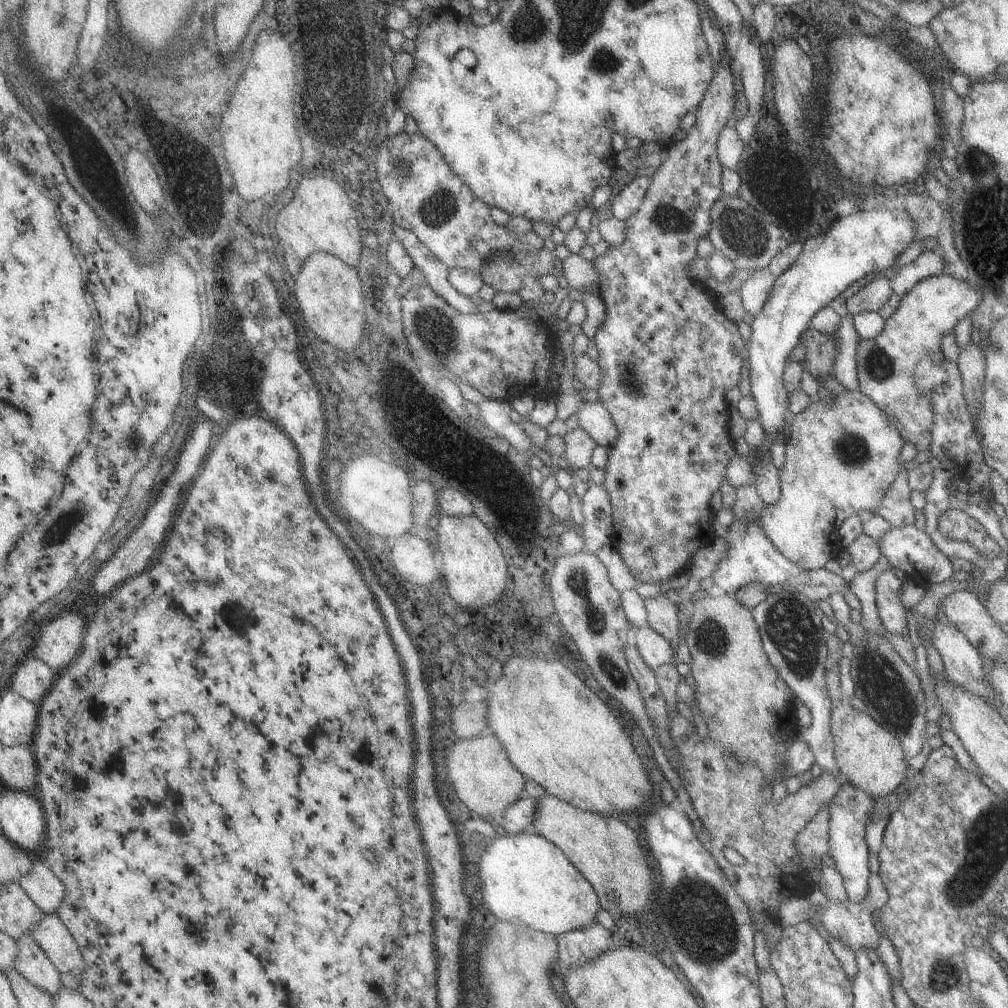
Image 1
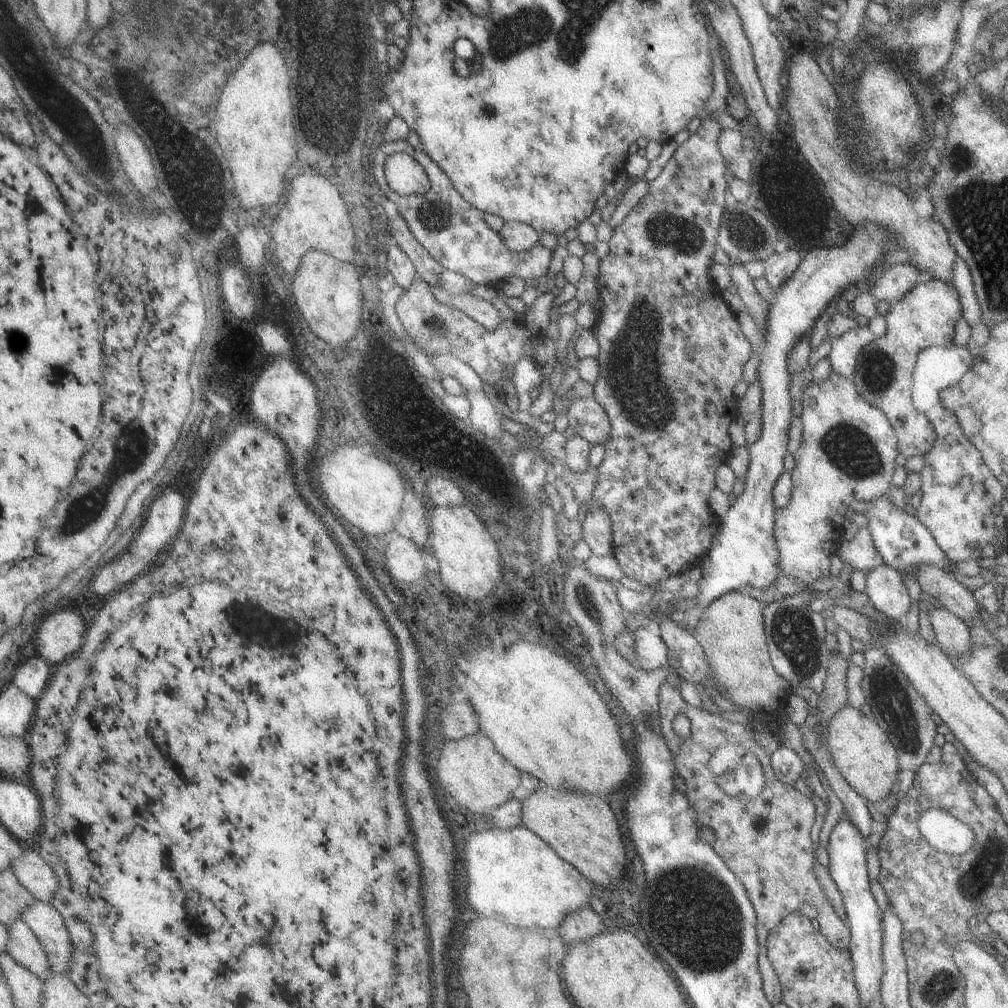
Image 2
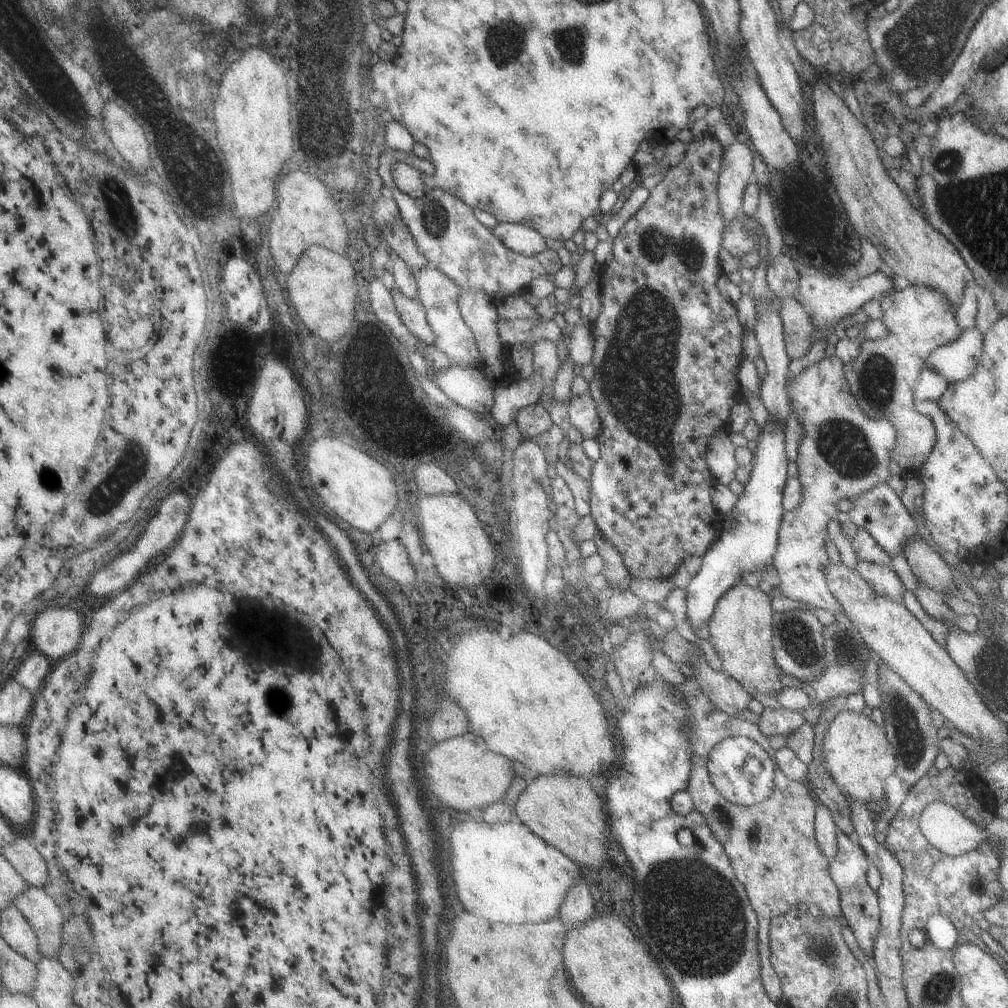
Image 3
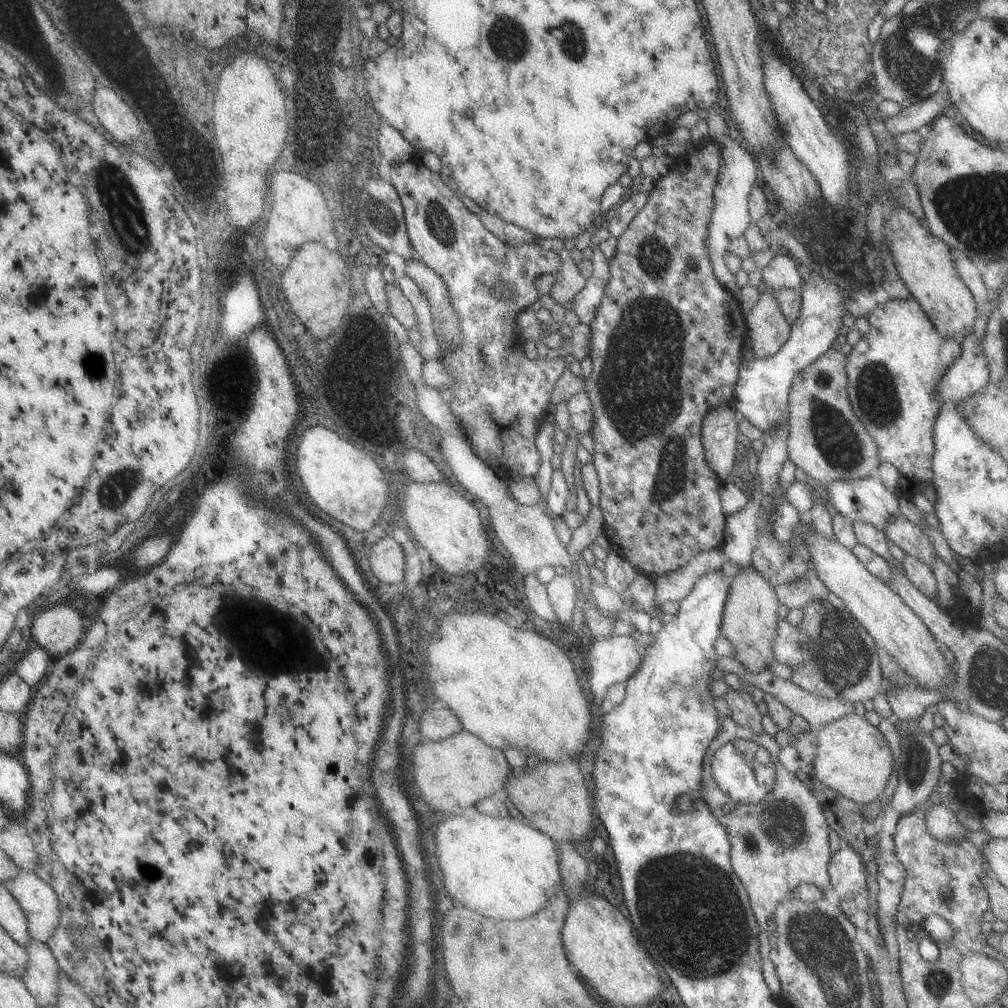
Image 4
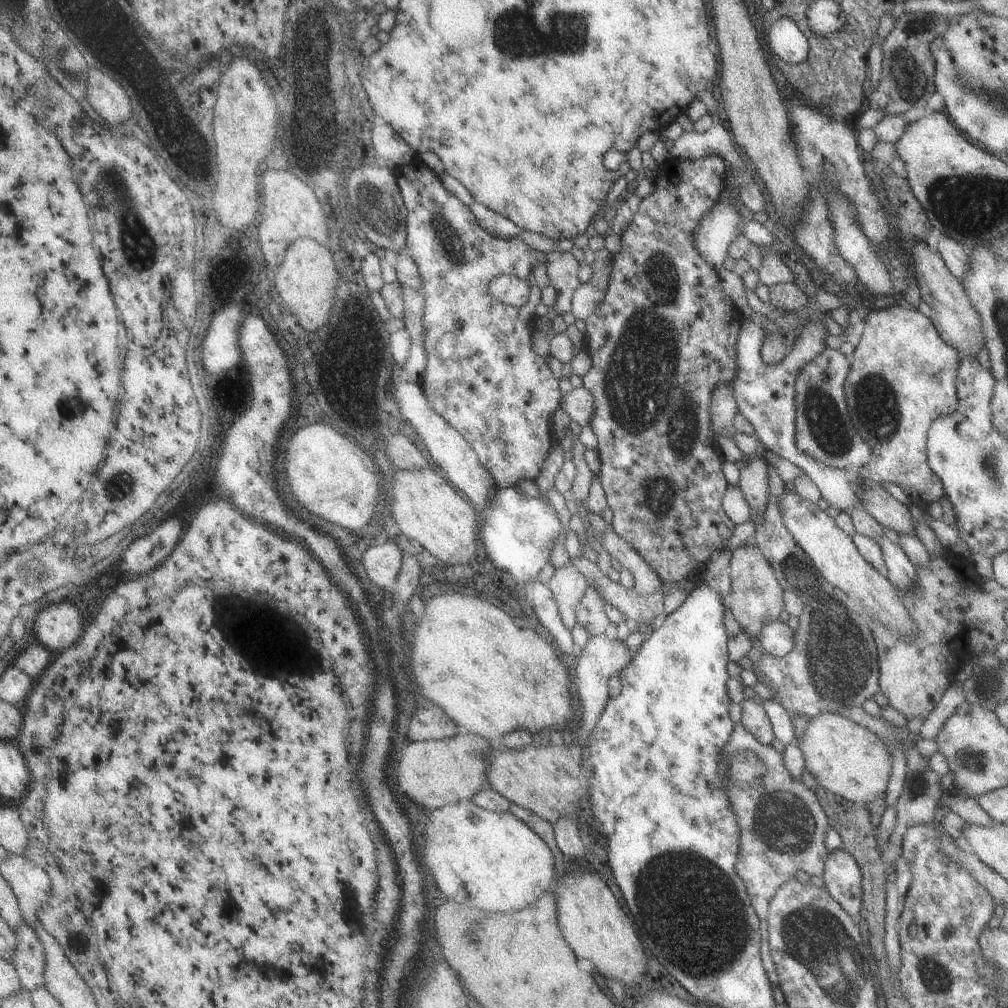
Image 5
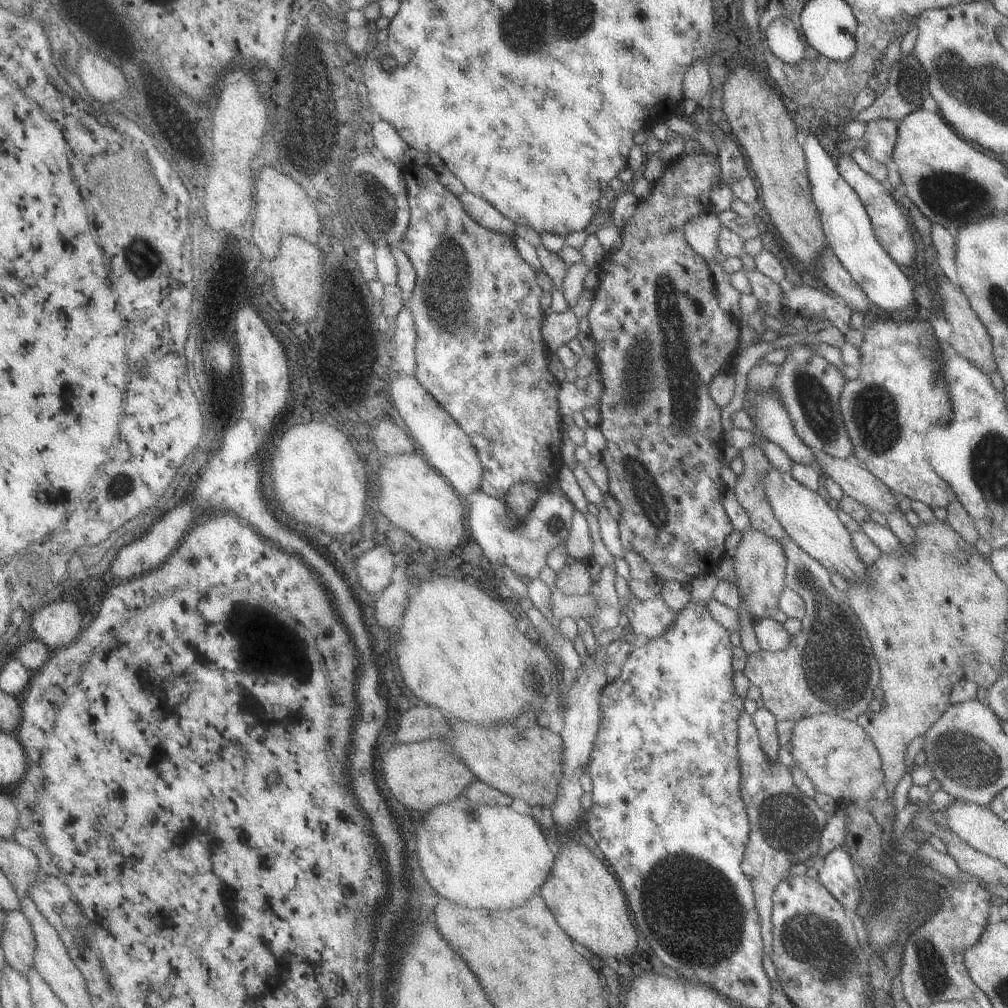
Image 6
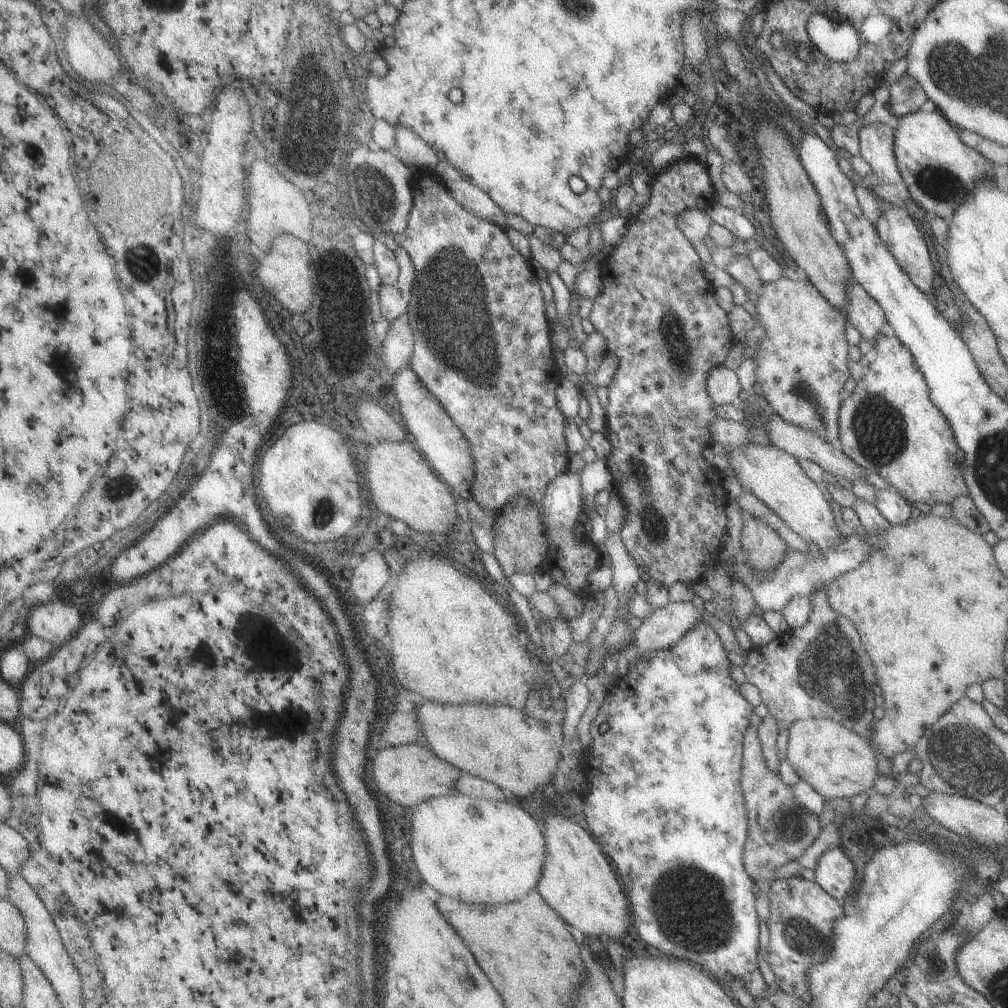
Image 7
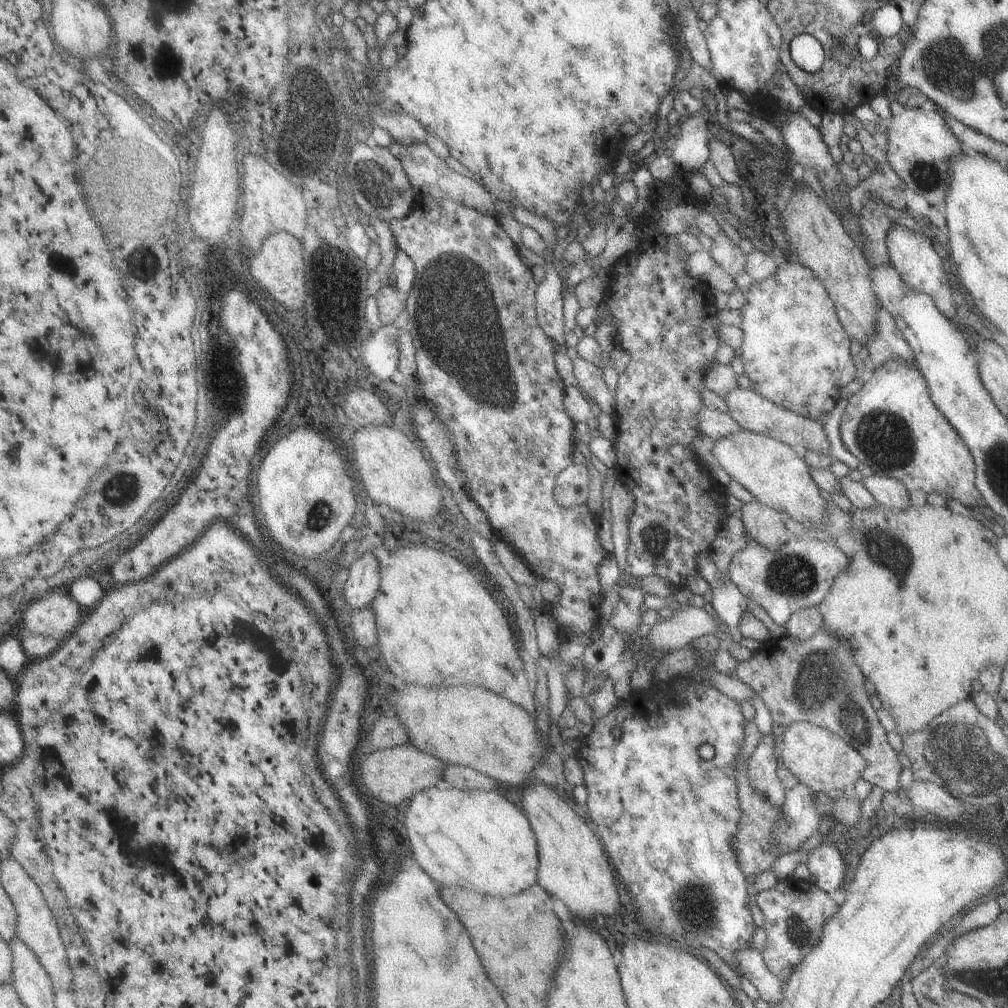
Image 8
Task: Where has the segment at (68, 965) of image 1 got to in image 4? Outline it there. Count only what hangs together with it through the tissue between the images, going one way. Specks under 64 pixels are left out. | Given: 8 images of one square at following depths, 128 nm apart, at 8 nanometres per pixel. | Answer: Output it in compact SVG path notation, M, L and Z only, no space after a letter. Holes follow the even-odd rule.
M18 869L16 878L3 885L24 911L31 939L47 943L58 926L61 911L57 894L50 884L35 872Z

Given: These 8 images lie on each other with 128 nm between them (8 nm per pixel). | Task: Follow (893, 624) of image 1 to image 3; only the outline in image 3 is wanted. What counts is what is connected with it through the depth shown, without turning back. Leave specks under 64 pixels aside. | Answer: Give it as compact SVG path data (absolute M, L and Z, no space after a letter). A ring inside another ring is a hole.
M858 558L856 571L866 583L881 596L903 603L902 582L899 576L888 565L880 565Z

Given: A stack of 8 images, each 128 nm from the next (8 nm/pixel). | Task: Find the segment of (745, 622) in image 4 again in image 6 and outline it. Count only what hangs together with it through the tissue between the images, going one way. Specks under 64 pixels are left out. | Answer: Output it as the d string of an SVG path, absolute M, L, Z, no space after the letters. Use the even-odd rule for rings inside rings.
M744 530L743 538L736 548L734 570L738 578L741 600L752 616L752 619L769 619L777 612L777 603L785 587L785 567L787 564L781 543L758 530Z

